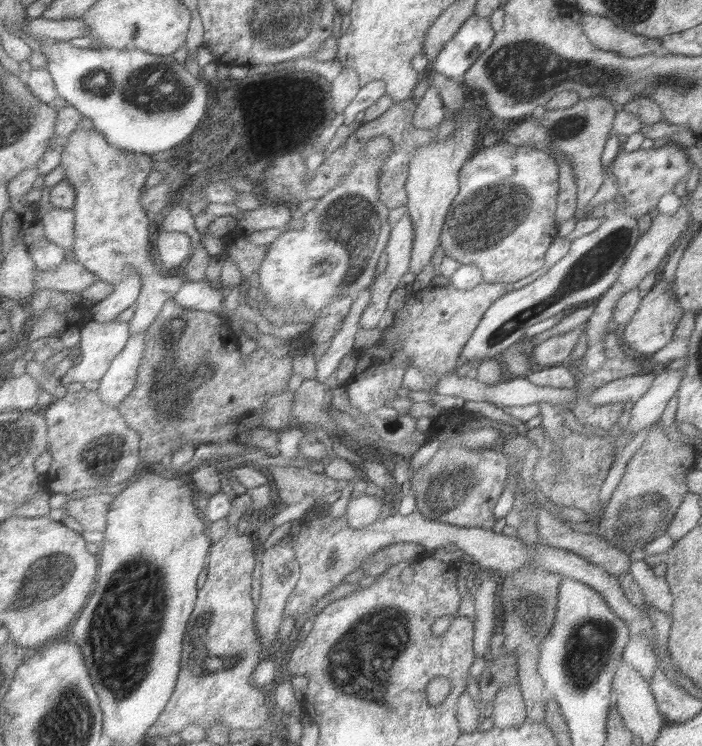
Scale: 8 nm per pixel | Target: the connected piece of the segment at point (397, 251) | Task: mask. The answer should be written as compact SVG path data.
M403 216L399 224L395 224L389 248L385 250L389 256L389 266L385 272L377 278L377 282L369 288L371 290L371 302L363 310L359 320L359 330L371 330L379 328L383 314L389 310L389 302L393 294L399 290L399 282L405 276L405 272L411 272L413 262L413 246L415 246L415 224L411 222L411 216Z

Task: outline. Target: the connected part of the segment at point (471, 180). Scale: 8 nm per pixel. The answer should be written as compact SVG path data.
M501 140L497 146L483 148L475 154L461 172L461 194L453 202L447 226L441 238L445 256L461 264L479 266L485 270L487 284L517 284L531 274L541 272L547 264L547 252L559 238L557 224L557 198L559 198L559 168L555 158L545 150L531 146L513 146Z

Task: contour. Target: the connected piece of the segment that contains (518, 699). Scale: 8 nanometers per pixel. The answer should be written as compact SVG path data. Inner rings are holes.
M521 684L503 686L501 694L497 694L493 702L493 720L501 730L523 726L523 722L529 720L529 706Z

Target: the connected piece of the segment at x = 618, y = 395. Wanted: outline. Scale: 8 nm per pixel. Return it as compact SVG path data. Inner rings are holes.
M627 374L625 378L609 382L605 388L597 390L589 400L595 406L601 406L601 404L619 406L625 402L635 404L643 394L647 394L647 390L655 378L657 378L655 374L633 374L633 376Z

